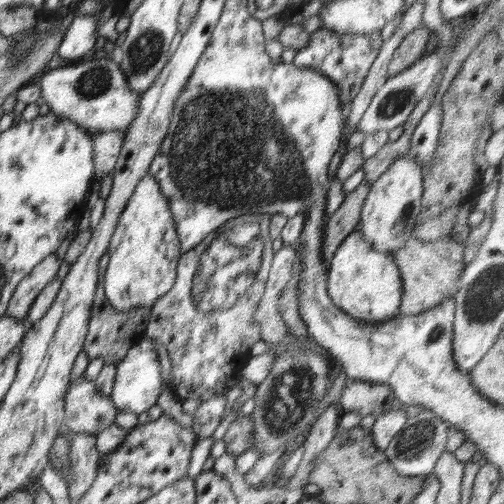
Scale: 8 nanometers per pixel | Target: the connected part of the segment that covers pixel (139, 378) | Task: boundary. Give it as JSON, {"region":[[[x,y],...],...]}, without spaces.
{"region":[[[143,336],[116,364],[117,369],[110,398],[117,411],[139,415],[157,404],[157,399],[162,392],[162,375],[153,340],[154,338]]]}

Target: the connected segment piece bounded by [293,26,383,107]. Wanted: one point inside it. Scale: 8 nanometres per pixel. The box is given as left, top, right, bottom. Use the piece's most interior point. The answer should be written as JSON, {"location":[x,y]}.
{"location":[346,59]}

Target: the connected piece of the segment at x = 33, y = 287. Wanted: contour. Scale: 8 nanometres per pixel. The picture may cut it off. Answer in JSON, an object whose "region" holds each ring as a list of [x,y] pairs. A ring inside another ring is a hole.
{"region":[[[56,253],[38,263],[26,275],[26,278],[22,278],[19,282],[5,310],[5,315],[11,316],[16,320],[25,320],[25,316],[28,314],[32,304],[34,304],[38,294],[40,294],[40,291],[49,282],[57,278],[56,273],[61,263],[62,260],[58,258]]]}

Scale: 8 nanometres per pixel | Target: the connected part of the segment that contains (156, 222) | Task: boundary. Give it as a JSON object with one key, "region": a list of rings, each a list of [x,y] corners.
{"region":[[[146,174],[138,183],[138,187],[134,189],[126,208],[121,212],[107,249],[110,253],[110,260],[104,273],[104,294],[106,300],[117,311],[128,311],[137,307],[151,308],[157,300],[173,288],[177,275],[177,264],[182,256],[175,225],[170,203],[161,194],[158,182],[150,174]]]}

